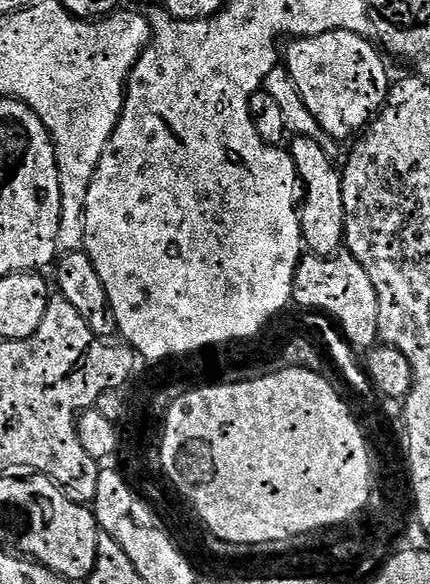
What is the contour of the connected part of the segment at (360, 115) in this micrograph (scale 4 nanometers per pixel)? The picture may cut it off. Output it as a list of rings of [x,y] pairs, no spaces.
[[[335,29],[322,35],[293,40],[289,45],[292,46],[286,49],[288,74],[294,79],[306,107],[310,107],[327,136],[333,139],[348,137],[355,129],[363,130],[379,114],[388,95],[390,80],[388,81],[388,69],[384,66],[385,58],[381,50],[368,37],[359,37],[345,29]]]

